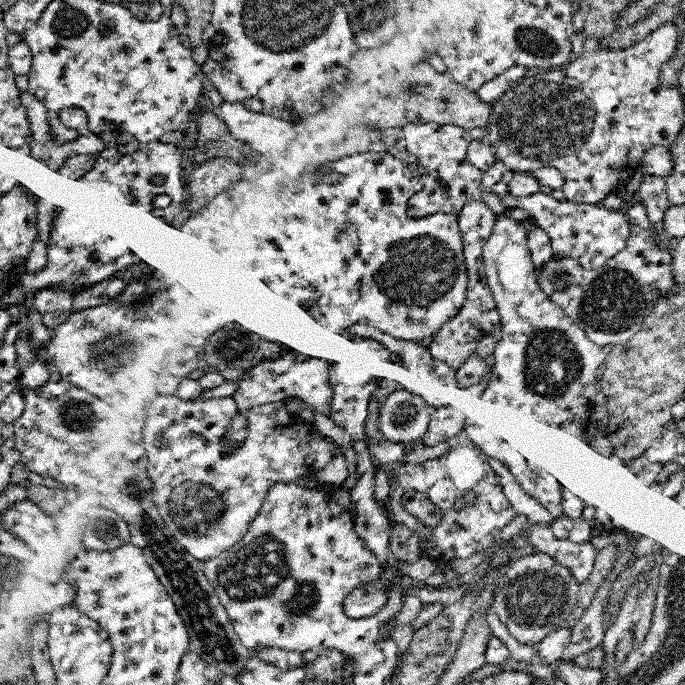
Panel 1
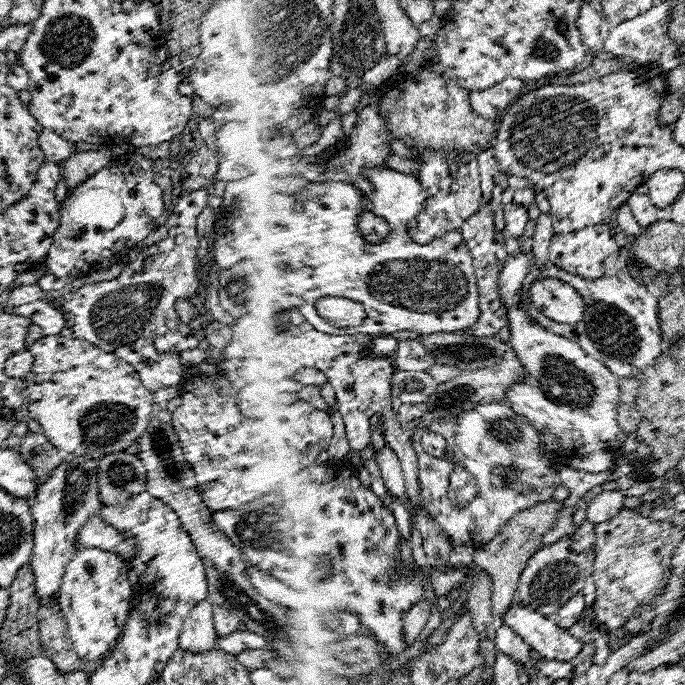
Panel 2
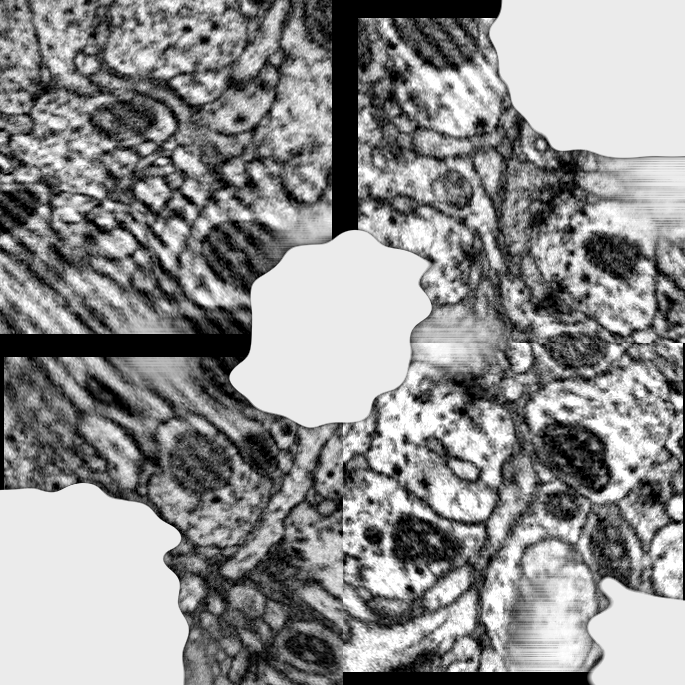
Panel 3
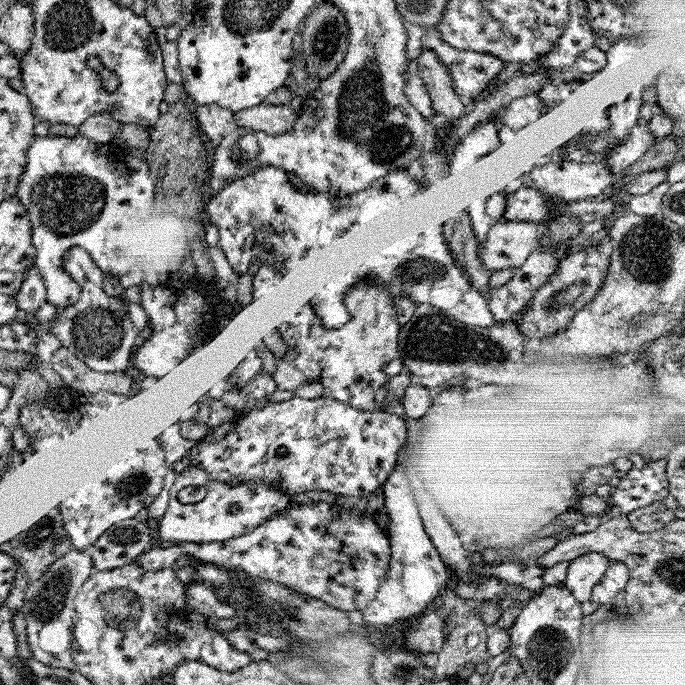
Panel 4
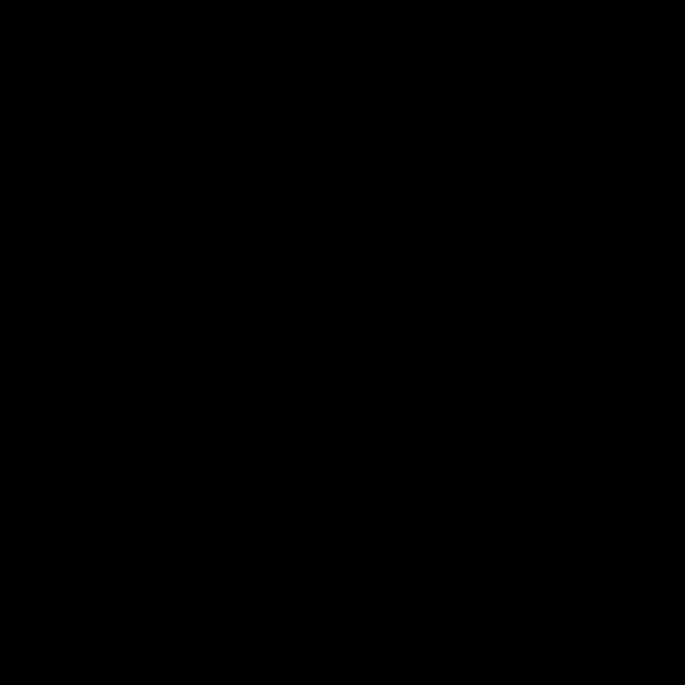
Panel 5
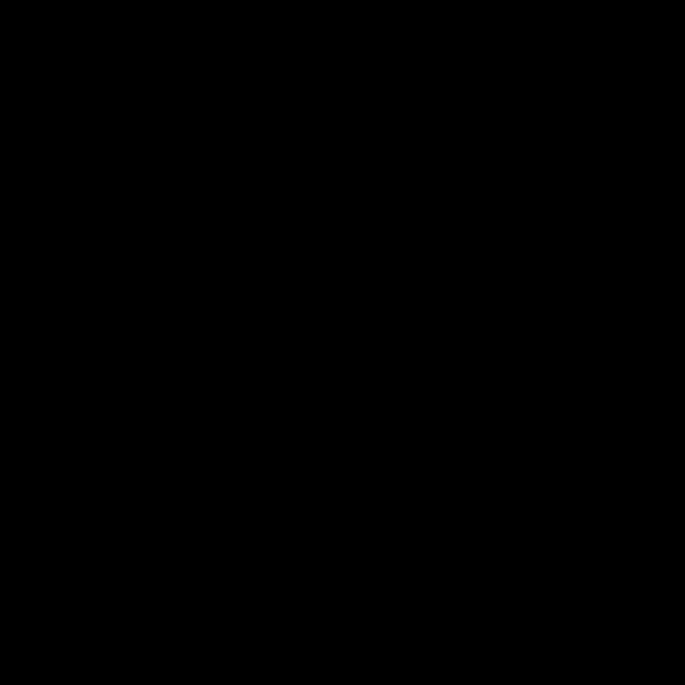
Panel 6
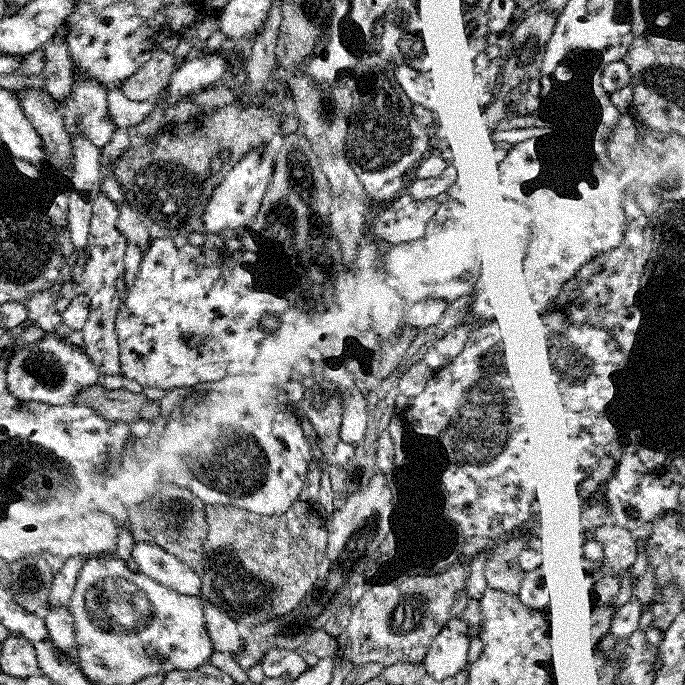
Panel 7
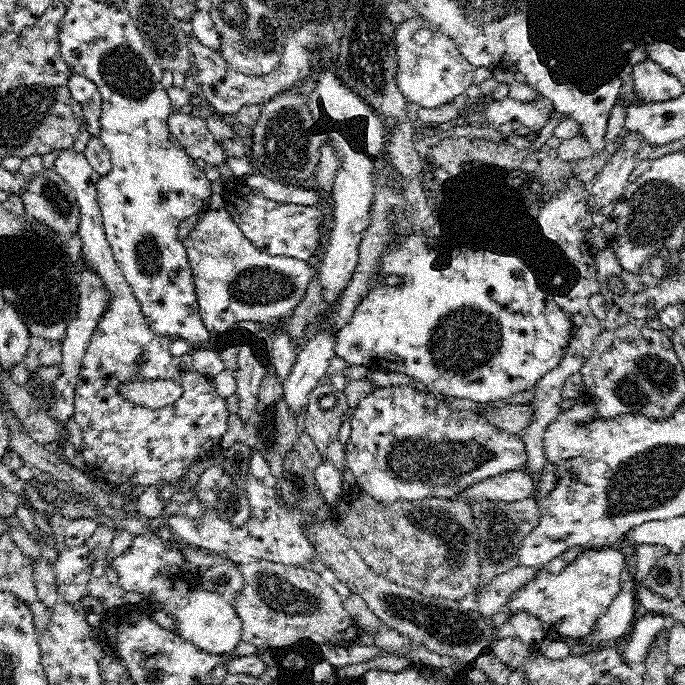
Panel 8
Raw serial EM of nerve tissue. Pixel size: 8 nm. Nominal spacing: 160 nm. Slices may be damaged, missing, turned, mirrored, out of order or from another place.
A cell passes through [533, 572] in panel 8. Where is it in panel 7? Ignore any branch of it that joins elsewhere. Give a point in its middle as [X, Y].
[222, 631]

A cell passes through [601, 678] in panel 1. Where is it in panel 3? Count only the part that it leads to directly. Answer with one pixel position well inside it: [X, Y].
[187, 594]

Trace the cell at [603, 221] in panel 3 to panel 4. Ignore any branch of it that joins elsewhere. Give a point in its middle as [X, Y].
[78, 193]

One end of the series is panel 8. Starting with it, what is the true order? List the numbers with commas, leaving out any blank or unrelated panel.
8, 7, 4, 3, 2, 1

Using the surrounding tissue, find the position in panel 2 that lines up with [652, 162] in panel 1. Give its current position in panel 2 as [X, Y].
[646, 182]

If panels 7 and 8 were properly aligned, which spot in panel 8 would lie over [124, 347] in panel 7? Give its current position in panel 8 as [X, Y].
[548, 350]

